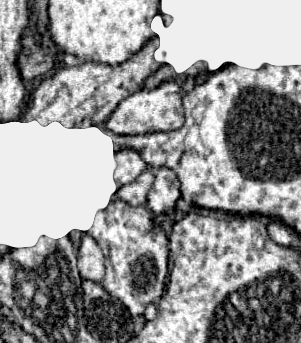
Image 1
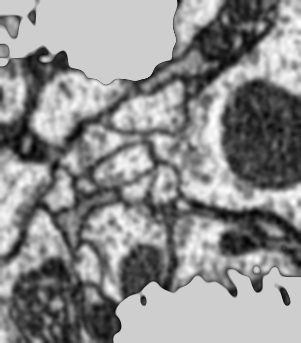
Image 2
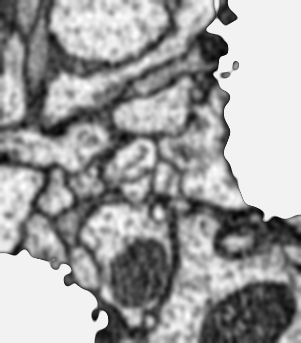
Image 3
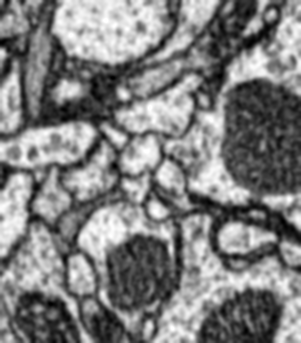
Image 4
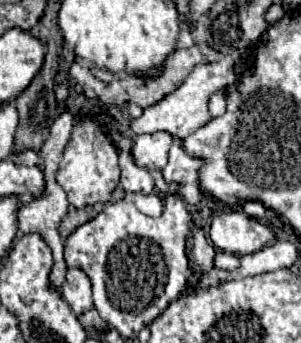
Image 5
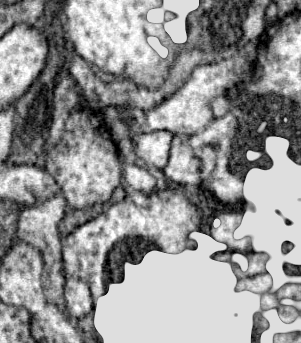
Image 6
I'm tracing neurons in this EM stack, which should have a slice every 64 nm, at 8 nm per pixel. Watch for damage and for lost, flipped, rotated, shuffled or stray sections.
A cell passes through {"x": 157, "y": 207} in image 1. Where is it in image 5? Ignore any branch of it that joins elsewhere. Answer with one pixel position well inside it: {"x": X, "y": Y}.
{"x": 181, "y": 170}

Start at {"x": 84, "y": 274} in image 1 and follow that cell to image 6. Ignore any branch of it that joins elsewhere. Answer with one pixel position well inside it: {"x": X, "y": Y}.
{"x": 79, "y": 301}

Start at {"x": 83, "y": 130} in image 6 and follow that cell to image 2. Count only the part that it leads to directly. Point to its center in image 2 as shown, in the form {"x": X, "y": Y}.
{"x": 84, "y": 184}

